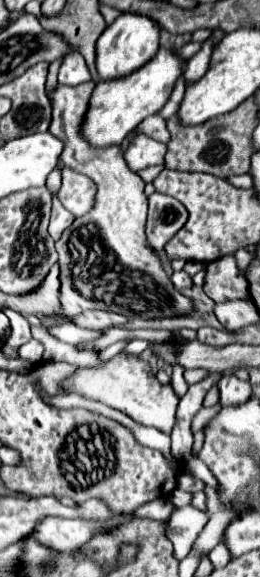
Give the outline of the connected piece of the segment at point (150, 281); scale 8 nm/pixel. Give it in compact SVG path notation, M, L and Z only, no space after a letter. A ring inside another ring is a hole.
M86 82L86 84L78 84L78 86L64 86L64 84L58 84L58 86L56 86L56 88L54 88L54 90L48 94L48 100L50 100L50 104L52 104L52 122L50 122L50 132L52 132L56 138L60 138L60 140L66 144L66 148L64 148L64 152L62 152L62 156L60 156L60 158L62 158L62 162L64 162L64 166L68 166L68 168L72 168L72 170L76 170L76 172L80 172L80 174L86 174L86 176L88 176L88 178L90 178L90 180L96 184L96 198L94 198L94 206L92 206L92 210L90 210L88 214L84 214L84 216L76 218L76 222L74 222L74 224L72 224L72 226L70 226L70 228L68 228L68 230L62 234L62 238L56 242L56 252L58 252L58 256L60 256L60 260L58 260L58 262L60 262L60 280L62 280L62 308L64 308L64 314L68 314L68 316L70 316L70 314L80 314L80 310L94 310L94 308L96 308L96 310L110 310L110 312L118 312L118 314L124 314L124 316L128 316L128 318L134 318L134 316L138 316L138 314L140 314L140 318L162 318L162 316L178 316L178 314L188 314L188 312L192 312L192 308L194 308L194 306L192 306L192 300L190 300L190 298L186 298L186 296L182 296L182 294L180 294L180 292L174 288L174 284L170 282L170 278L166 276L166 272L164 272L164 270L162 270L162 266L160 266L160 258L158 258L158 256L152 252L152 248L148 248L148 246L146 246L146 234L144 234L144 226L146 226L146 210L148 210L148 200L146 200L146 194L144 194L144 182L142 182L142 178L138 178L138 174L136 174L136 172L132 172L132 170L128 168L128 164L126 164L126 160L124 160L124 156L122 156L122 148L120 148L120 144L118 144L118 146L106 146L106 148L94 148L94 146L90 146L90 142L84 142L86 138L80 134L80 128L82 128L84 118L86 118L88 100L90 100L92 90L94 90L94 82ZM70 246L72 246L72 248L78 248L78 250L82 250L82 252L84 252L84 254L78 258L78 260L84 260L84 262L82 262L82 264L84 264L84 270L82 270L82 274L80 274L80 276L76 276L76 274L74 274L74 266L76 266L76 262L74 262L74 258L72 258L72 254L70 254Z

